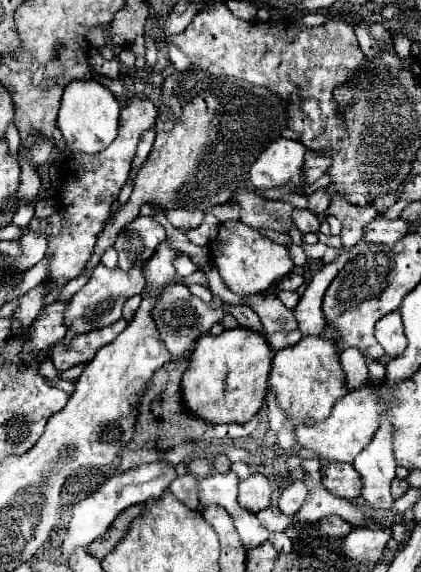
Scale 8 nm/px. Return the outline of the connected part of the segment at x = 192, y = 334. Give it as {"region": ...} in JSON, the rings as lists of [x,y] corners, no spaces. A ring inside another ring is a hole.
{"region":[[[172,283],[172,285],[168,285],[168,287],[162,291],[162,295],[160,295],[160,299],[158,299],[156,307],[154,307],[154,321],[156,321],[156,325],[158,325],[158,331],[160,331],[160,337],[162,337],[162,341],[164,341],[164,345],[166,345],[166,349],[168,349],[170,355],[172,355],[172,361],[182,359],[184,353],[194,347],[196,339],[198,339],[200,335],[208,333],[212,325],[220,323],[220,321],[224,319],[224,315],[226,315],[224,305],[222,305],[218,299],[212,299],[210,303],[204,303],[204,301],[200,301],[198,297],[194,297],[194,295],[188,291],[188,287],[182,285],[182,283]]]}

